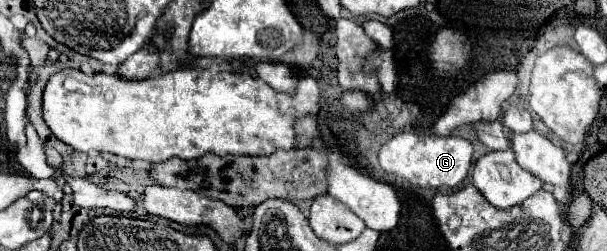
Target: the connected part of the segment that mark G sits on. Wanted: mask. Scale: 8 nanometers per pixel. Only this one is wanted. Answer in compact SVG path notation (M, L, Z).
M400 132L392 140L388 140L380 154L380 166L388 174L396 174L408 180L414 186L424 188L456 188L466 178L470 164L472 164L472 144L460 136L436 136L436 134L414 134L414 132Z

